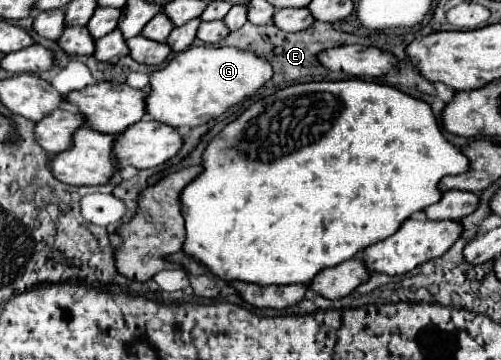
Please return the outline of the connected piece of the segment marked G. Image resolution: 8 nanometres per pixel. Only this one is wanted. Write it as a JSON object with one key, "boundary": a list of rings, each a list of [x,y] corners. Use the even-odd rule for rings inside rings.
{"boundary":[[[190,47],[178,55],[164,67],[150,75],[150,91],[148,91],[148,115],[152,119],[168,123],[172,127],[196,127],[208,123],[220,115],[224,115],[230,107],[242,103],[246,97],[252,97],[266,81],[272,79],[272,65],[266,57],[242,51],[236,47]]]}

